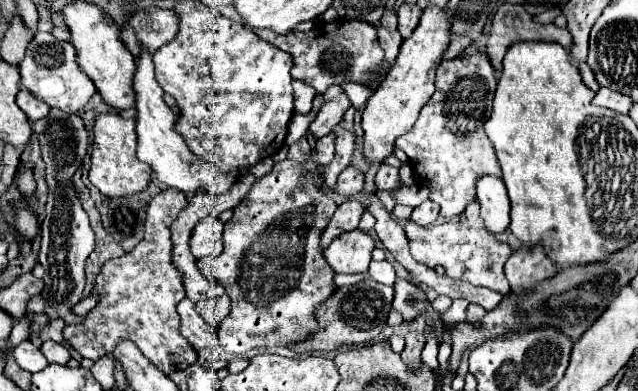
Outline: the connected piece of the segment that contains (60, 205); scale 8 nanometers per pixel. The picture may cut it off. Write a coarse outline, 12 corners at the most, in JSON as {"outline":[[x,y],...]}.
{"outline":[[78,115],[36,121],[50,187],[38,261],[48,319],[74,315],[94,233],[72,183]]}

